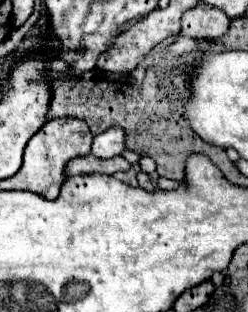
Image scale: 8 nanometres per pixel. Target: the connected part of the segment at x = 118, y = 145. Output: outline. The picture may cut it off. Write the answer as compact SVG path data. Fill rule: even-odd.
M114 126L114 130L106 130L98 136L94 136L94 142L92 142L94 156L112 158L112 156L118 156L122 150L124 150L124 134L116 126Z

